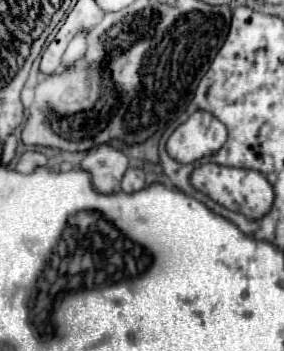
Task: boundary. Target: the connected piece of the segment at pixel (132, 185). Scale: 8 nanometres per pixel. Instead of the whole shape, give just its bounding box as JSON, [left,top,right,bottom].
[122,168,146,192]

